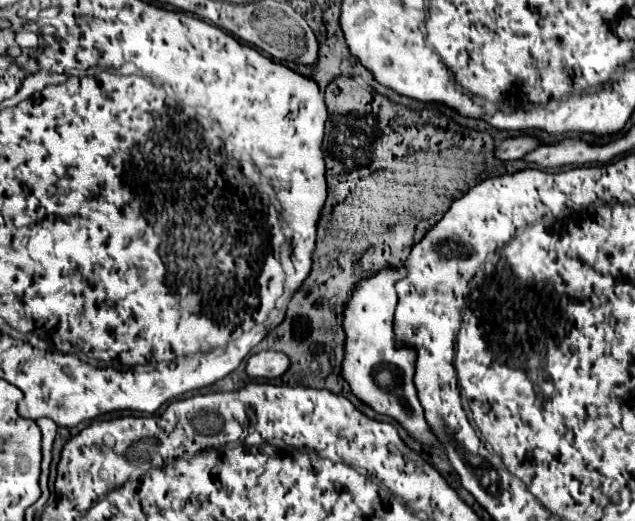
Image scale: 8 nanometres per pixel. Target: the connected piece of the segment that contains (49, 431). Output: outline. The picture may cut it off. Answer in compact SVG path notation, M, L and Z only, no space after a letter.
M38 419L36 423L42 429L42 447L50 455L52 453L52 445L54 445L54 437L56 437L56 425L50 419Z

